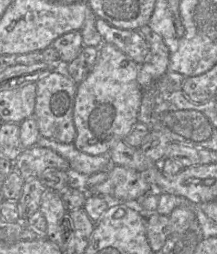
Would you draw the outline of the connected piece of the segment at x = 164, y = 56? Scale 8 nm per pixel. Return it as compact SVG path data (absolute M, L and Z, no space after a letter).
M149 26L138 30L149 46L147 60L139 64L138 82L144 90L169 71L169 49L163 38Z

